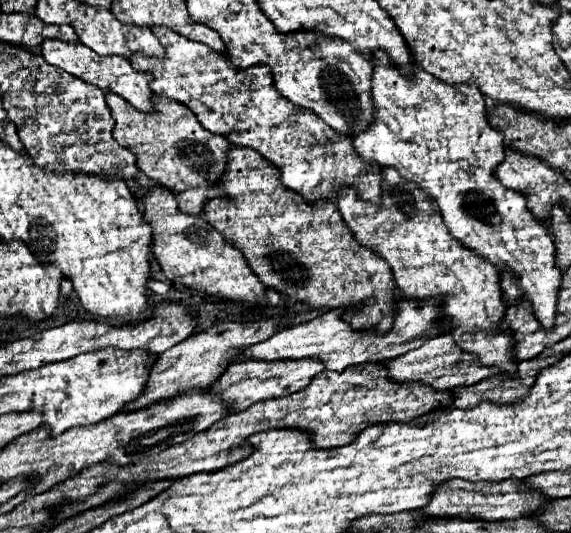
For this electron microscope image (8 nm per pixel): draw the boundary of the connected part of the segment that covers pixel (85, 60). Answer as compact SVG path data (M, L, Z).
M48 38L42 42L42 56L48 64L62 68L88 84L94 84L106 92L116 92L118 96L122 96L124 100L128 100L134 108L138 108L142 112L152 110L152 96L154 96L150 90L152 74L134 70L132 64L128 62L128 58L124 58L124 56L98 56L96 52L88 50L88 46L84 46L80 42L62 42L62 40L54 40L54 38Z

